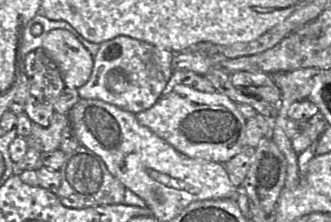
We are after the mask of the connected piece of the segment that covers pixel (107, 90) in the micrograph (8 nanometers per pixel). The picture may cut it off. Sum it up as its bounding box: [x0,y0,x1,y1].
[77,36,175,114]

